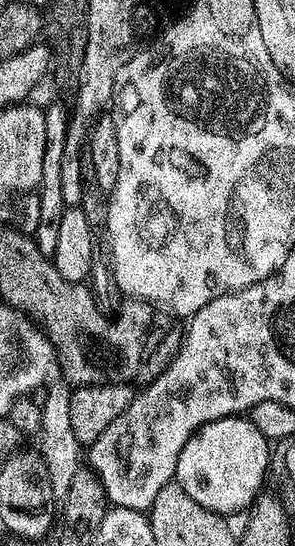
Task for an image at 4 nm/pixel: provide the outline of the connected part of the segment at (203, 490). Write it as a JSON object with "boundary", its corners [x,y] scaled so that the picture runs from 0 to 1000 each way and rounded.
{"boundary":[[[769,764],[739,767],[729,775],[698,775],[675,789],[664,789],[624,815],[624,822],[603,839],[603,866],[597,881],[692,932],[732,936],[756,947],[780,947],[790,936],[820,936],[834,927],[858,923],[878,912],[875,897],[902,877],[902,853],[915,848],[919,813],[868,786],[868,778],[834,764]]]}

